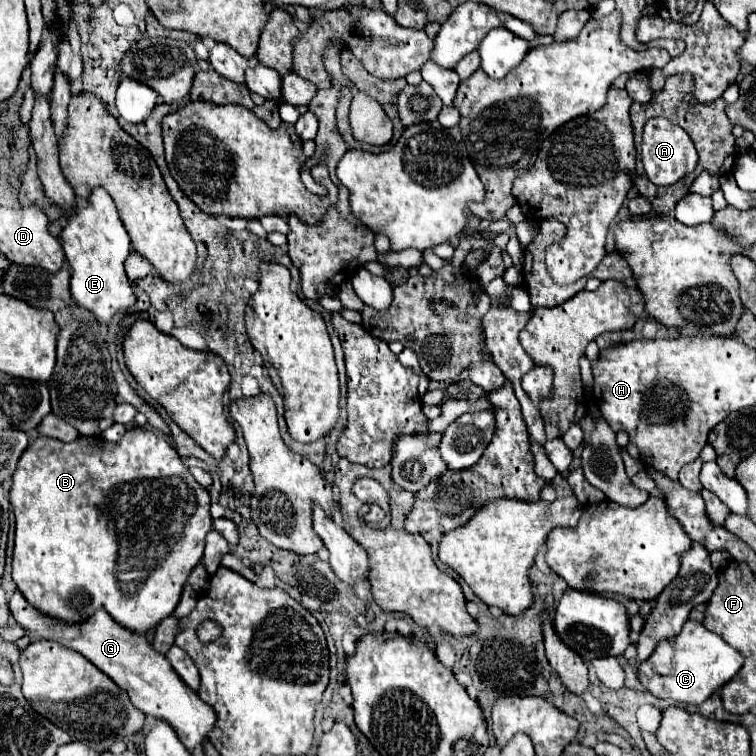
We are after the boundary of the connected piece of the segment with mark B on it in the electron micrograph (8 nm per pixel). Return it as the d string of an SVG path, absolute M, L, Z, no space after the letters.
M141 427L127 431L117 443L109 443L105 439L101 441L99 437L81 437L73 443L61 443L57 439L39 435L27 447L27 451L21 455L21 459L17 463L17 471L13 475L13 485L9 489L9 501L13 505L15 527L17 527L15 529L15 549L13 549L13 581L17 583L23 597L39 611L43 611L51 617L57 617L61 621L67 621L67 623L81 623L81 621L89 619L89 615L93 615L97 609L105 609L115 621L133 629L135 633L147 633L151 627L157 627L157 623L161 619L165 619L167 615L173 613L175 605L179 603L179 597L187 583L189 573L203 557L205 535L209 533L211 523L213 523L213 519L209 515L209 505L211 505L209 491L193 479L193 475L181 463L179 453L175 451L175 447L171 443L157 437L153 431L147 431Z

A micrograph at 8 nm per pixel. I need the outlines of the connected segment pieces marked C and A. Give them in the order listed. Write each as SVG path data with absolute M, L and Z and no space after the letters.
M687 621L679 635L673 639L663 639L653 655L639 665L637 677L641 685L659 699L699 705L715 691L719 691L741 669L741 665L743 659L737 649L733 649L717 633L705 629L701 623Z
M655 117L655 119L647 121L645 131L643 131L641 161L643 161L645 173L651 183L663 185L663 187L675 185L681 177L685 177L687 173L691 173L695 169L695 147L693 147L693 141L689 139L689 135L681 127L669 123L667 119Z

